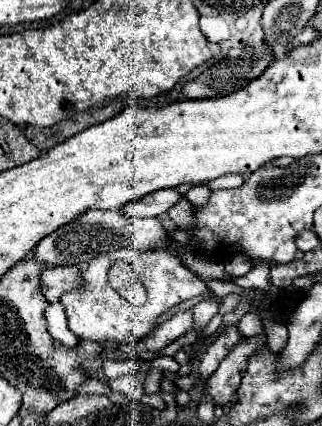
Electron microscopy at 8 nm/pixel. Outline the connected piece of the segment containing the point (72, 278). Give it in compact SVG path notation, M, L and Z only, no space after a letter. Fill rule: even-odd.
M77 265L71 267L47 267L47 271L43 271L41 281L43 281L43 295L49 297L49 303L57 303L59 297L67 291L75 291L81 289L83 279L81 279L81 271L77 271Z

